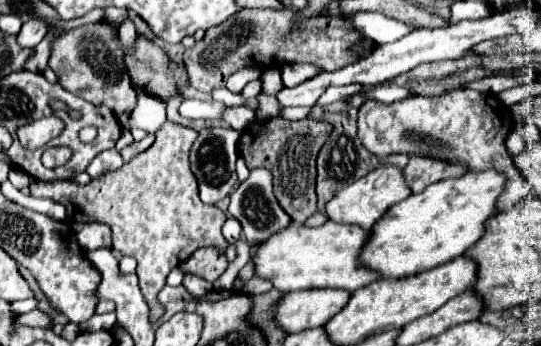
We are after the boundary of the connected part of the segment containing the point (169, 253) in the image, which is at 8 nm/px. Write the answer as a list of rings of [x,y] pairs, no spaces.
[[[166,120],[156,134],[156,142],[146,152],[126,162],[120,170],[92,178],[86,186],[30,178],[30,194],[64,204],[68,220],[96,220],[110,226],[112,246],[138,260],[136,274],[140,278],[140,290],[150,306],[150,318],[154,322],[164,312],[158,302],[158,292],[166,286],[168,272],[198,248],[216,246],[224,252],[228,246],[220,232],[226,214],[198,198],[198,184],[188,166],[188,152],[194,140],[196,130]]]

